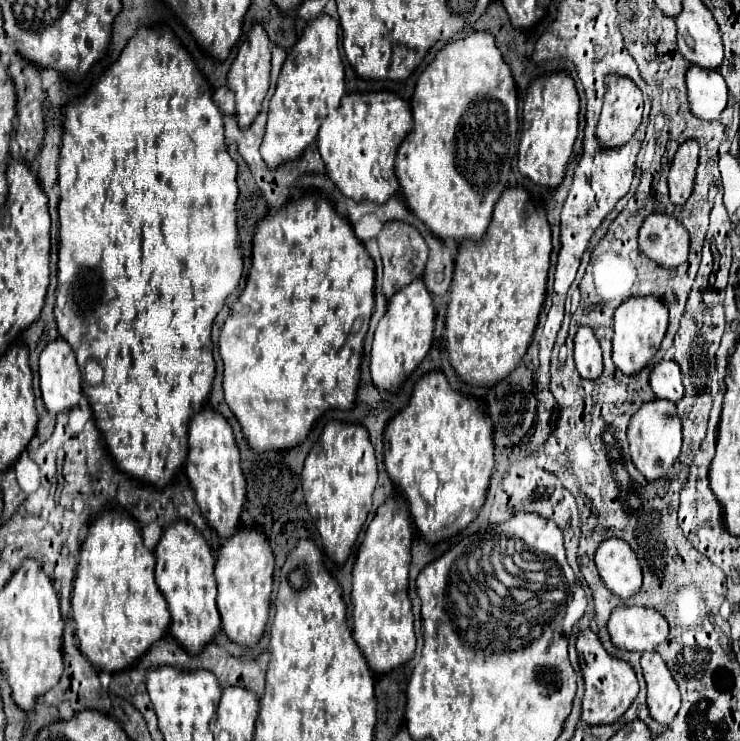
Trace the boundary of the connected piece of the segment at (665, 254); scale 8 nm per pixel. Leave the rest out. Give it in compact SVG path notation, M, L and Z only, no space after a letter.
M652 213L640 227L642 253L664 267L678 267L688 257L690 235L686 227L664 213Z

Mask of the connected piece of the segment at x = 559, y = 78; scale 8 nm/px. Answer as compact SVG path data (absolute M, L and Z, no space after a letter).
M554 73L536 79L528 89L522 109L522 139L518 153L520 173L538 185L556 189L564 181L564 169L572 155L576 133L578 133L578 93L570 75Z

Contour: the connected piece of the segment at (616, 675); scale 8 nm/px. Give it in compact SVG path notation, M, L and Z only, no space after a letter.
M590 627L578 633L576 651L580 655L580 667L582 667L584 685L586 685L586 695L582 701L582 719L588 725L614 723L632 705L632 701L638 695L638 681L636 681L634 669L626 661L612 657L600 643L598 633Z

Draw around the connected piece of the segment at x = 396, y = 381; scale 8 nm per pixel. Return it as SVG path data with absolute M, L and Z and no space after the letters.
M414 279L408 287L398 291L388 303L388 311L378 323L370 353L370 375L380 391L396 393L408 375L424 361L434 339L434 305L422 279Z

